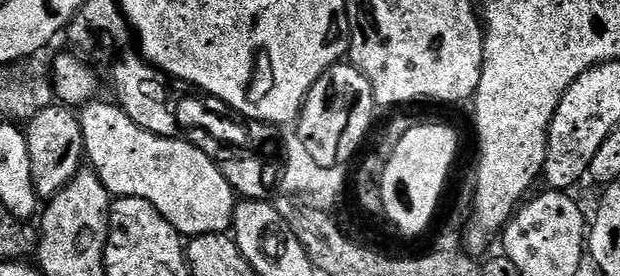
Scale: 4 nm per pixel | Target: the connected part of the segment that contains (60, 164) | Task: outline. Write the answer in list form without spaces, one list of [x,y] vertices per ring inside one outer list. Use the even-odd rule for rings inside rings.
[[[52,104],[27,122],[24,127],[27,148],[31,152],[31,176],[37,197],[48,200],[55,197],[83,166],[85,141],[81,119],[76,109],[64,104]]]

